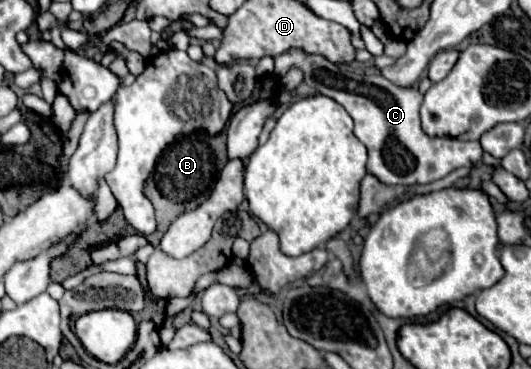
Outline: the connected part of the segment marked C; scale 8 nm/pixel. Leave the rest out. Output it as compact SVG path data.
M297 48L275 58L277 76L285 76L289 68L301 68L305 74L305 84L323 96L333 98L347 110L355 122L355 136L369 150L367 172L375 174L385 184L429 184L445 178L455 168L477 164L483 156L479 142L463 142L459 138L429 138L421 130L419 108L423 96L415 88L399 88L381 74L365 76L345 68L341 70L337 64L325 60L323 56L307 56Z

